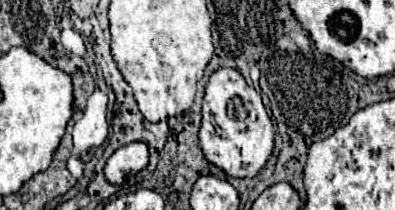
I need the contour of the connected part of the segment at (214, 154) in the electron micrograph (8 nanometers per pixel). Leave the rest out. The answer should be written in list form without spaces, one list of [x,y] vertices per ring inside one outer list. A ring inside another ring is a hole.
[[[217,69],[209,77],[199,143],[209,163],[223,169],[229,177],[255,177],[273,151],[275,129],[265,111],[261,95],[243,79],[237,69]]]

